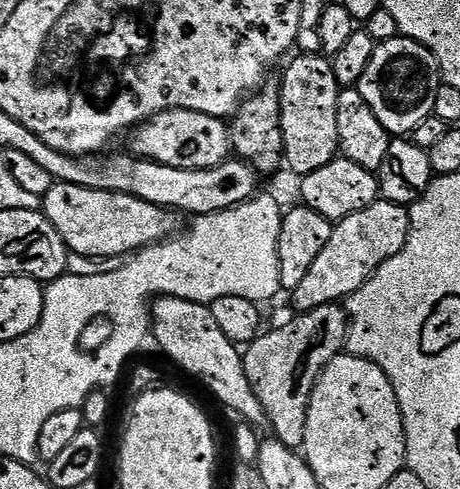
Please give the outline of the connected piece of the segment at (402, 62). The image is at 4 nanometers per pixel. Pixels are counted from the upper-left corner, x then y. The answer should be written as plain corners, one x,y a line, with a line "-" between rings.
397,37
376,45
373,60
365,68
357,89
365,96
365,104
373,108
373,116
381,120
392,136
410,136
421,120
432,117
435,112
437,92
441,85
441,71
437,56
411,38

